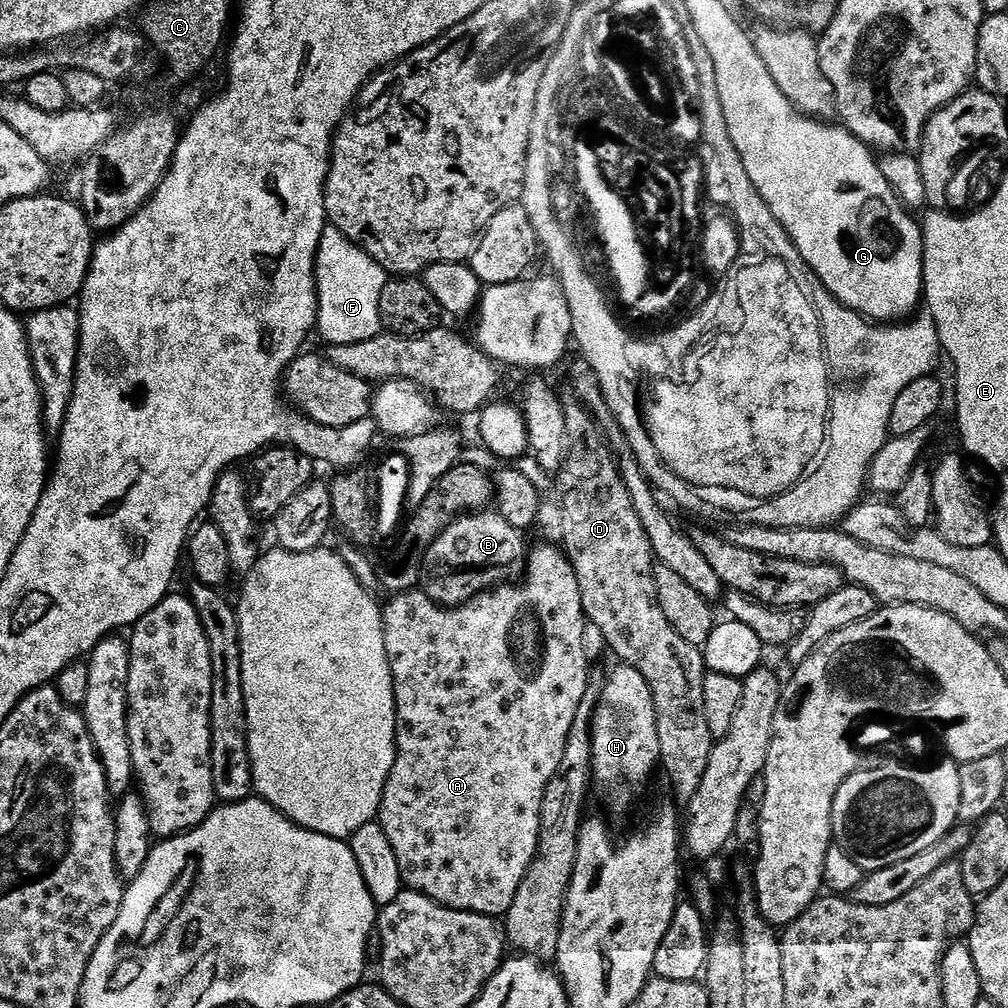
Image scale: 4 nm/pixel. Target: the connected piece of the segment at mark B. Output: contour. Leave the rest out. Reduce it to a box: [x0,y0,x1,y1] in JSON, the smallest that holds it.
[420,510,529,608]

